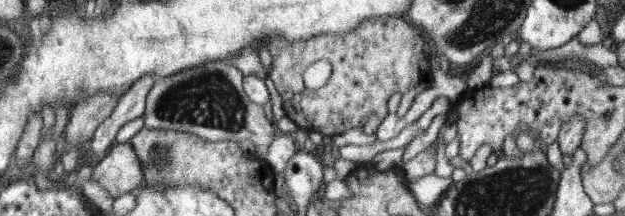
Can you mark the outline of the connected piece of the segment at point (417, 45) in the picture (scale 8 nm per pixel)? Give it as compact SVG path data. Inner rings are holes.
M385 17L361 21L356 29L333 35L315 35L289 43L283 37L273 37L268 43L272 65L269 78L281 95L286 116L299 128L335 136L347 129L361 128L366 134L374 134L379 124L385 123L389 113L388 101L393 93L403 93L399 117L405 116L417 94L433 84L430 61L423 45L425 34L405 18ZM317 59L331 63L333 72L327 85L319 89L307 89L303 83L303 71Z

